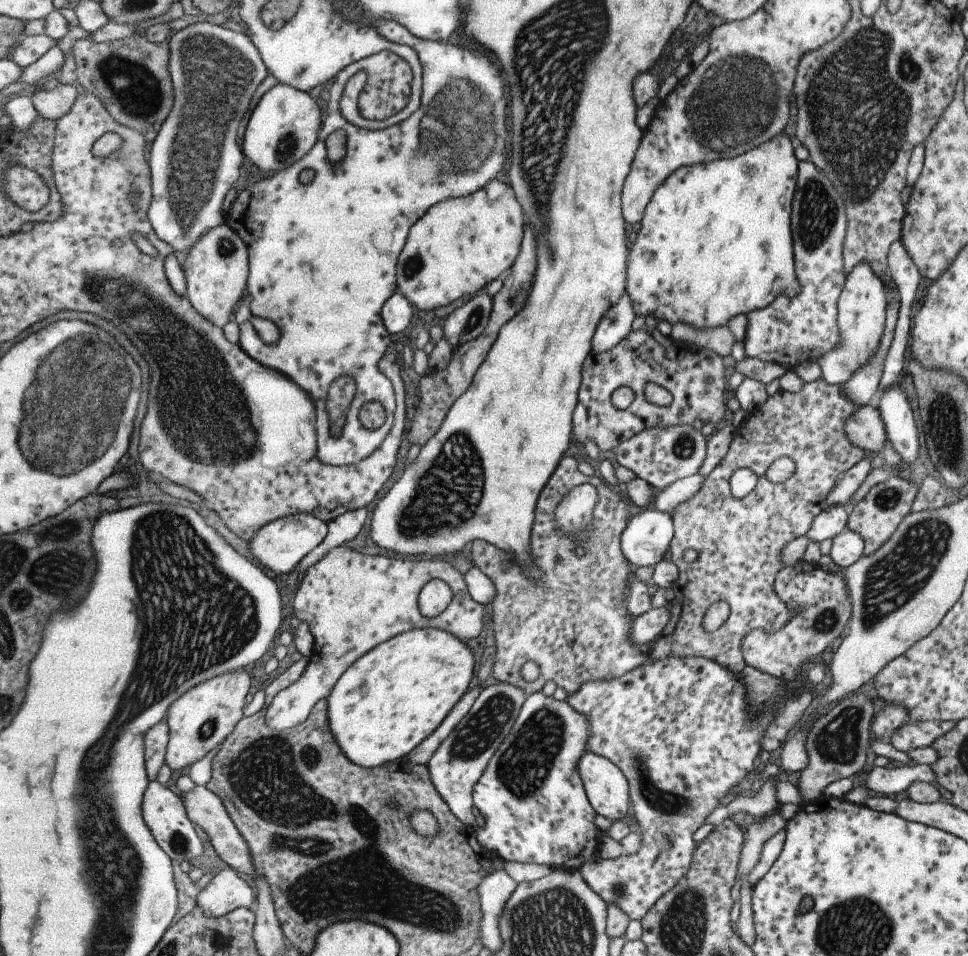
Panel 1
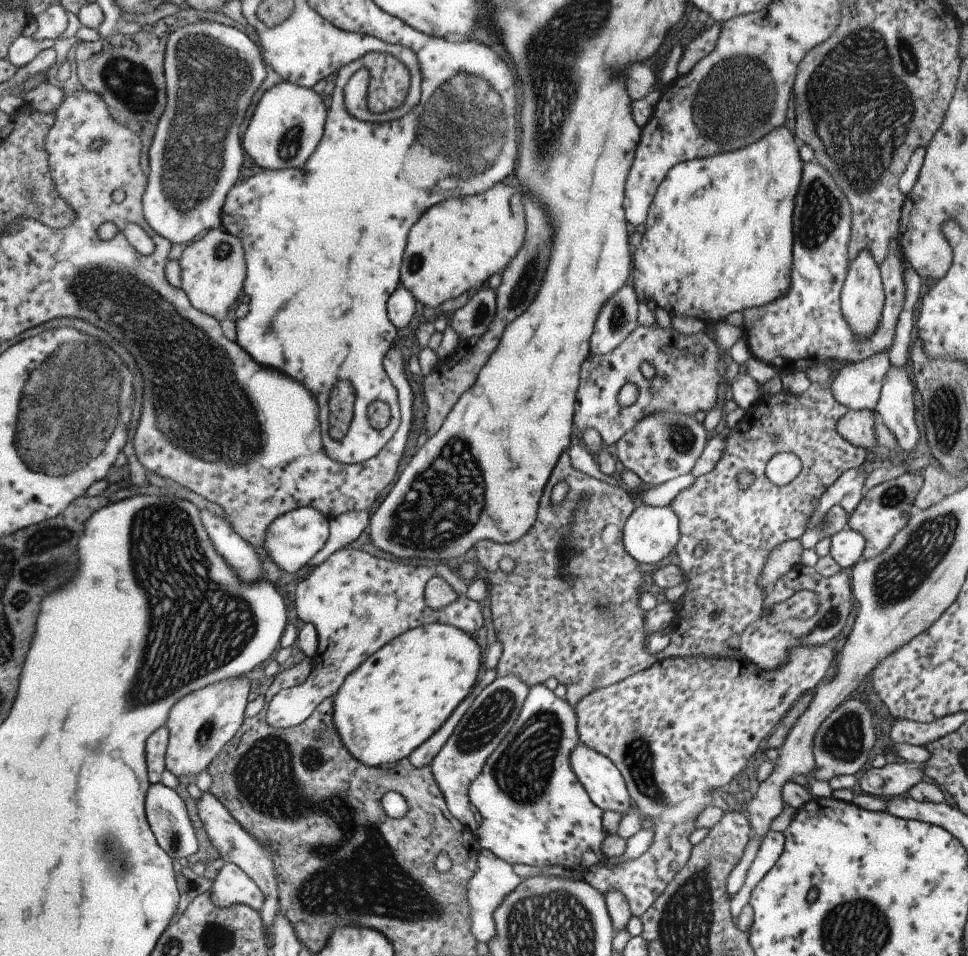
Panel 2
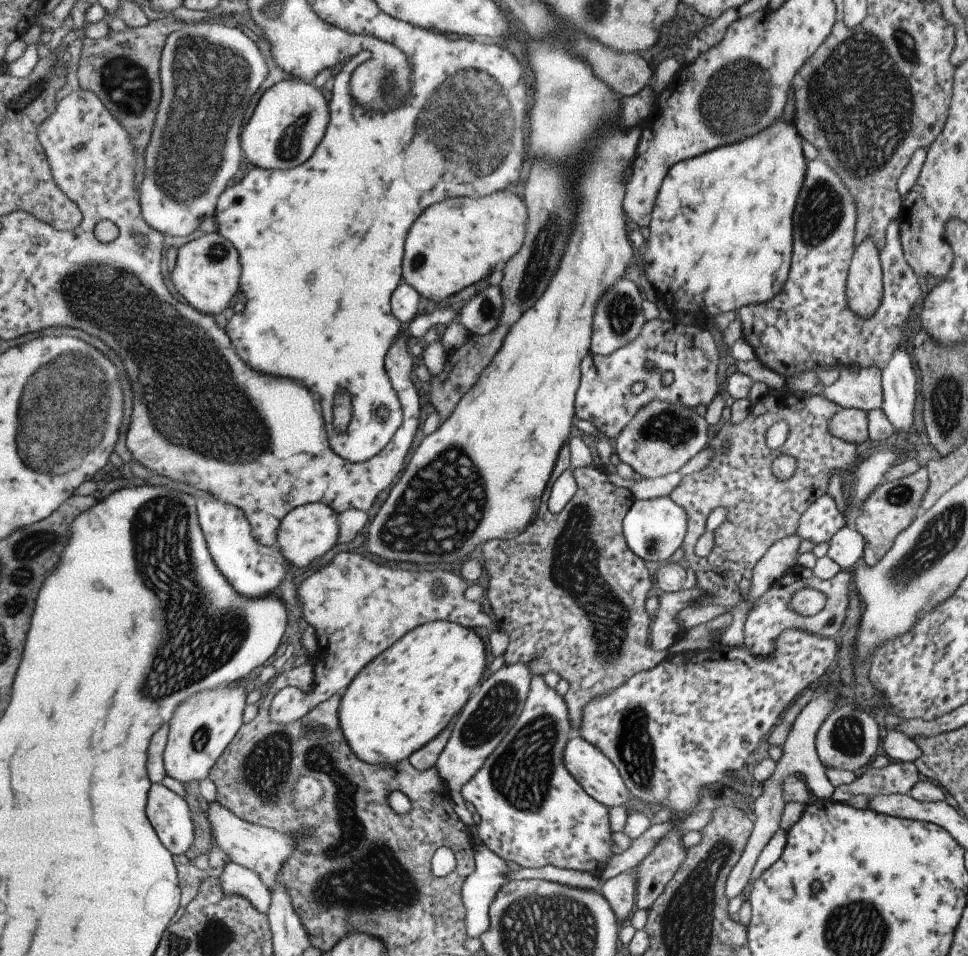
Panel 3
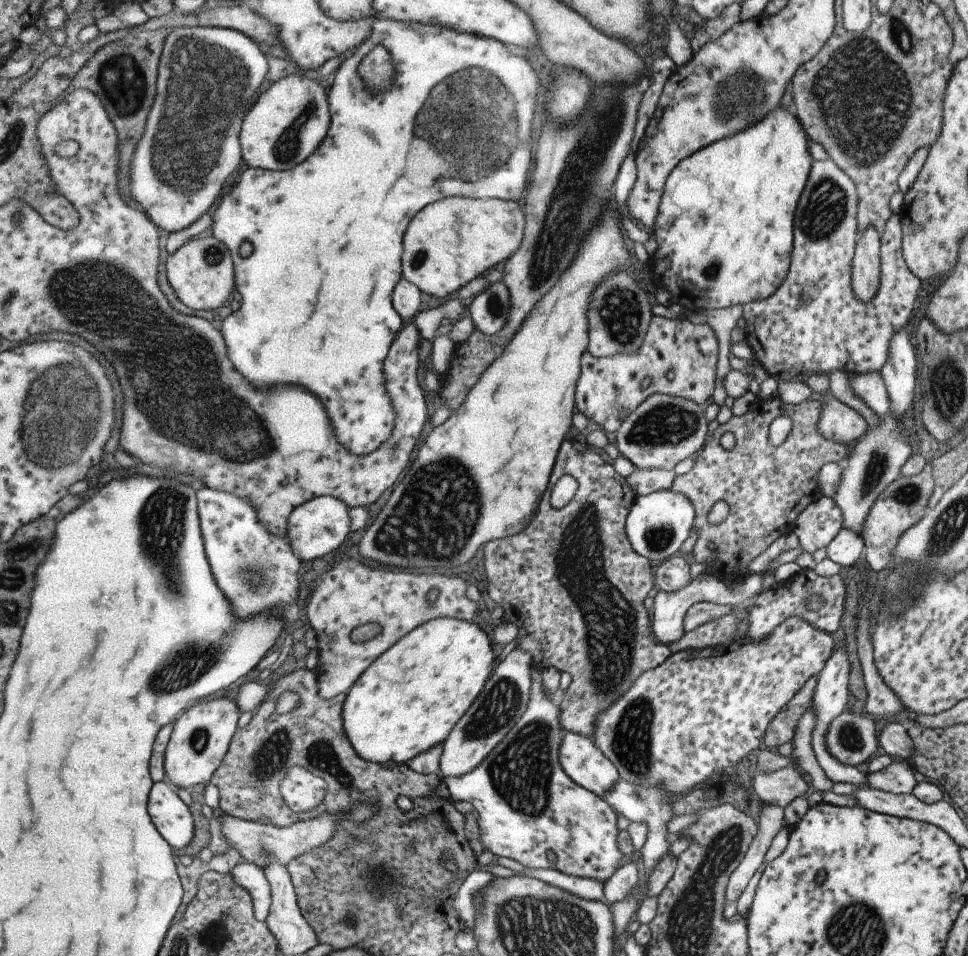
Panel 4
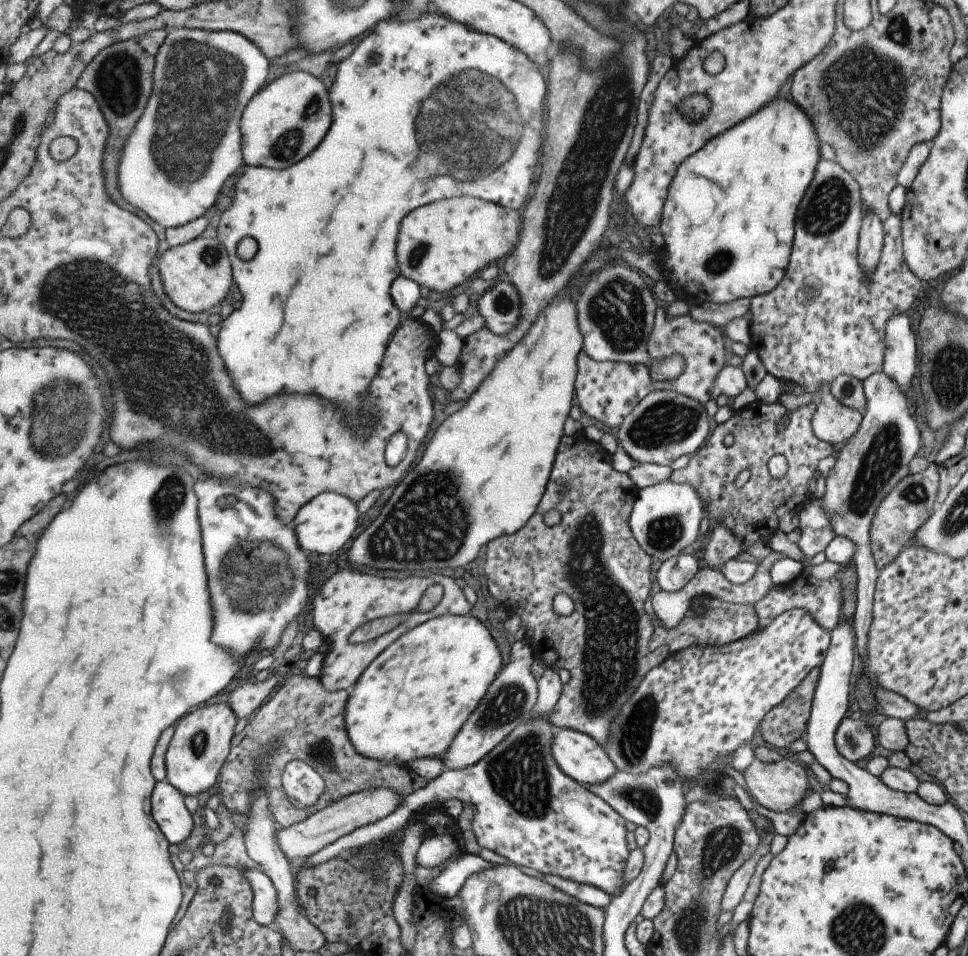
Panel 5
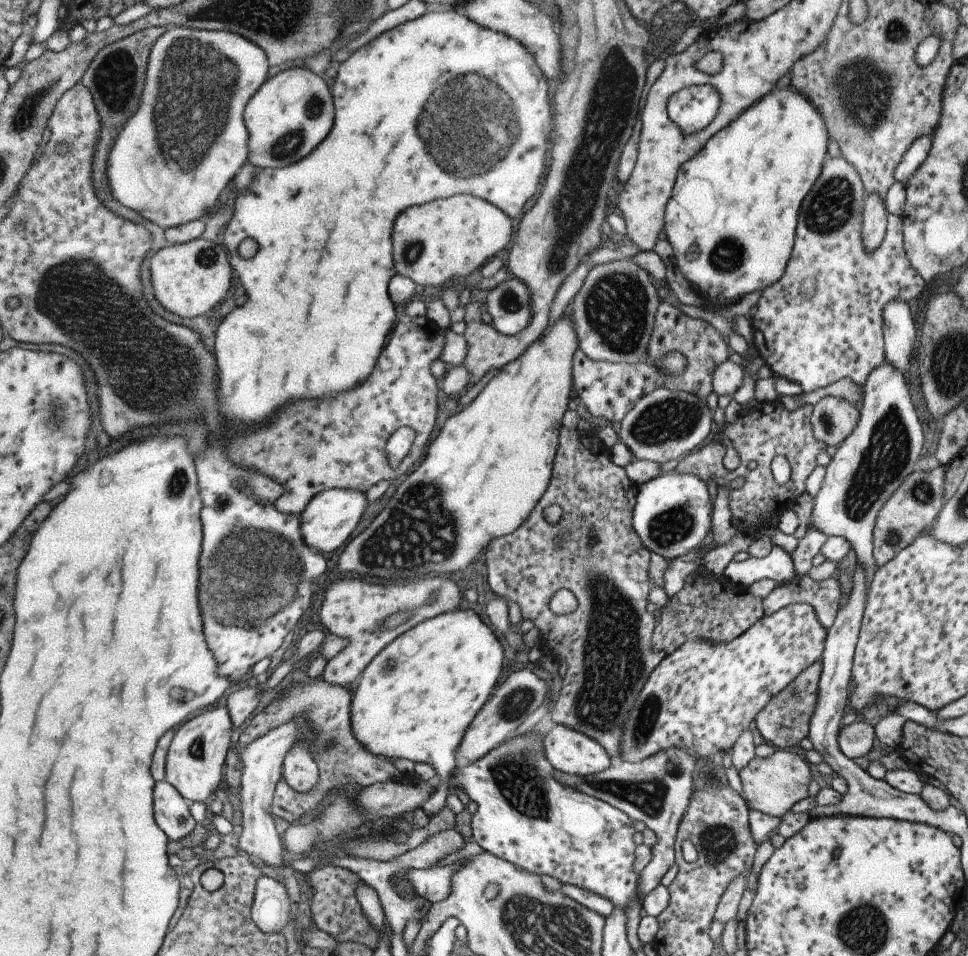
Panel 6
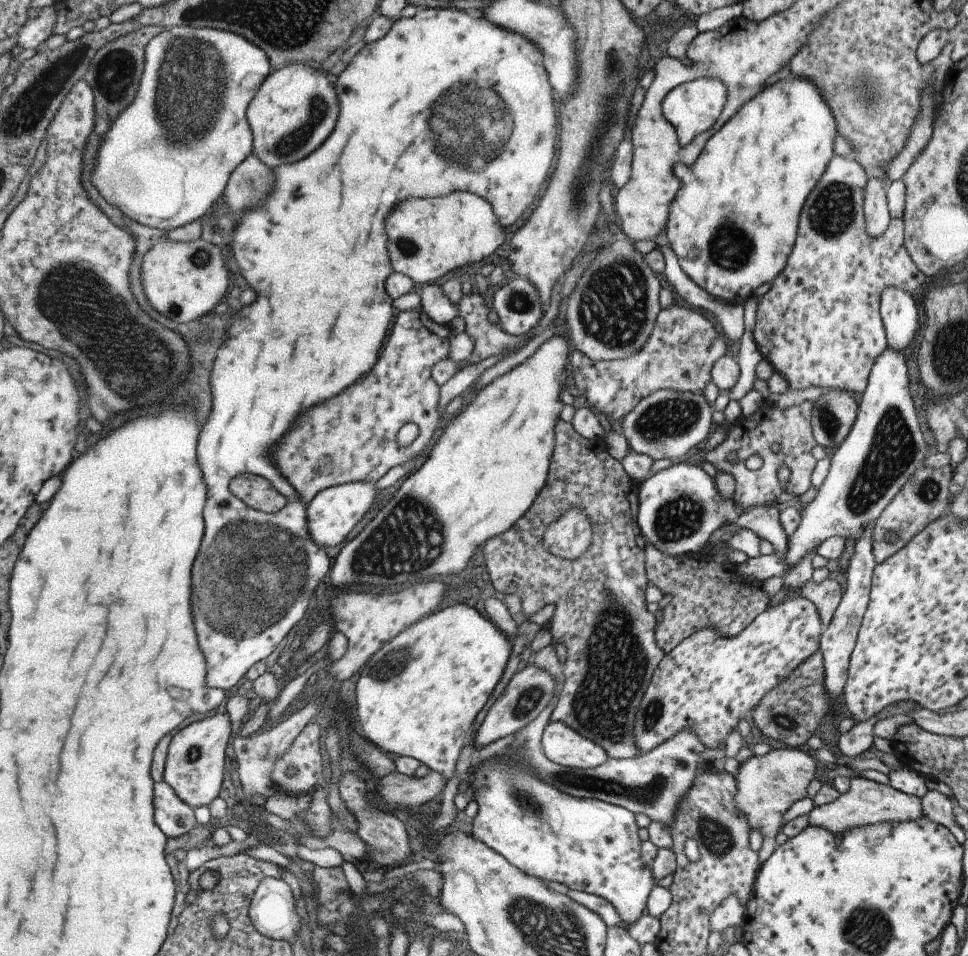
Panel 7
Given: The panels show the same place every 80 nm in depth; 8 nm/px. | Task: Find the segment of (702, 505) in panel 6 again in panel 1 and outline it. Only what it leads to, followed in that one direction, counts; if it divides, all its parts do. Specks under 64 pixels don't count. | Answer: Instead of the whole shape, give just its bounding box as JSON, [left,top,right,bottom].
[620,508,673,568]

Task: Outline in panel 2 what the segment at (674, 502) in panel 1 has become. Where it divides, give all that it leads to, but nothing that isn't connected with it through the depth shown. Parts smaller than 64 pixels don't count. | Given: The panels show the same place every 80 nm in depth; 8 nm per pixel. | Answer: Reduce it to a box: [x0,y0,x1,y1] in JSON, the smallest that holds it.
[639,472,696,507]

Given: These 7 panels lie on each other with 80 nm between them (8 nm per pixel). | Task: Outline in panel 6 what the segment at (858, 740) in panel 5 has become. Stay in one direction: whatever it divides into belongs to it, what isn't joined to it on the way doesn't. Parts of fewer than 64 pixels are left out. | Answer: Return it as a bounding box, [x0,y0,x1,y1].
[836,718,876,759]

